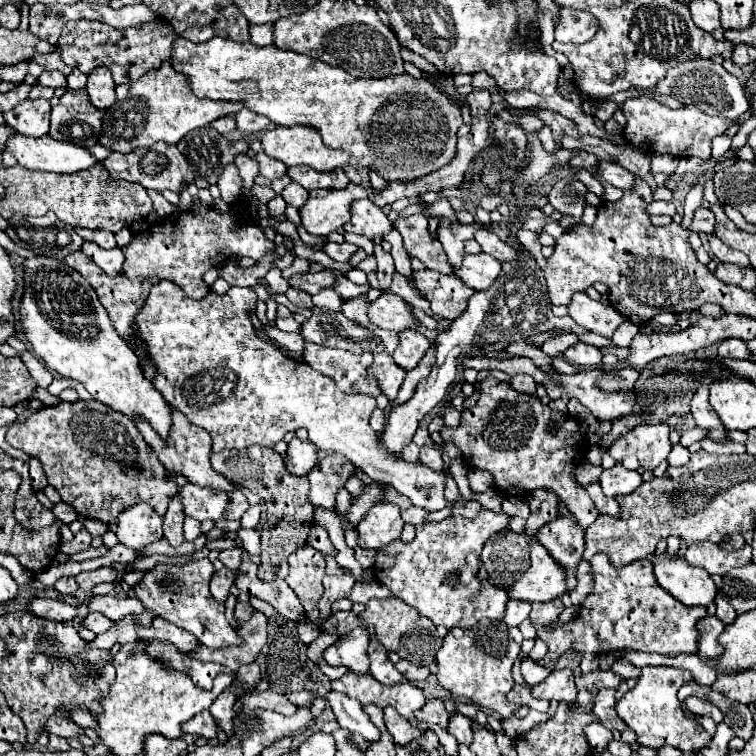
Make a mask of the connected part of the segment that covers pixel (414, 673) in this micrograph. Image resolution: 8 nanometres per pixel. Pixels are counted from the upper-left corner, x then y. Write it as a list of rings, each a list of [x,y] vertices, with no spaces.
[[[400,660],[400,662],[396,664],[396,668],[398,668],[398,672],[402,672],[410,682],[426,680],[428,674],[430,674],[430,670],[428,670],[426,666],[414,666],[414,664],[406,662],[406,660]]]

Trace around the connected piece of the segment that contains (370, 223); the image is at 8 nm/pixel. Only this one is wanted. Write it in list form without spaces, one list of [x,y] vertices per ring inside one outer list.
[[[368,198],[356,200],[350,206],[350,220],[344,224],[346,232],[362,234],[370,240],[382,238],[384,232],[388,232],[390,228],[392,224],[388,222],[386,214],[376,204],[372,204]]]

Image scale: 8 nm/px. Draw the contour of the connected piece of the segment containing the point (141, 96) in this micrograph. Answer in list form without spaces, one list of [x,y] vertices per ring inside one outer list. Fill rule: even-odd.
[[[162,62],[162,68],[146,72],[146,76],[132,84],[116,86],[116,94],[118,98],[114,106],[104,112],[104,132],[100,136],[100,144],[122,154],[132,152],[138,146],[150,148],[160,140],[176,144],[190,130],[202,128],[222,116],[236,114],[244,108],[242,102],[214,102],[194,96],[194,92],[190,92],[186,76],[176,72],[170,62]]]

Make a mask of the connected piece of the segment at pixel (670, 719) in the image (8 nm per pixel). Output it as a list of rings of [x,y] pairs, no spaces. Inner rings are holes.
[[[644,666],[642,668],[642,676],[638,678],[636,686],[630,692],[626,692],[622,700],[616,704],[618,716],[626,722],[628,728],[636,732],[636,742],[640,746],[648,746],[656,750],[664,744],[670,744],[684,754],[696,754],[702,748],[710,746],[708,732],[704,732],[700,724],[692,722],[682,712],[682,702],[676,696],[680,686],[690,680],[692,680],[692,674],[688,670],[664,668],[664,666]]]

